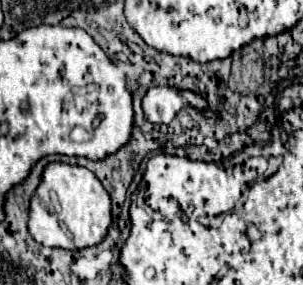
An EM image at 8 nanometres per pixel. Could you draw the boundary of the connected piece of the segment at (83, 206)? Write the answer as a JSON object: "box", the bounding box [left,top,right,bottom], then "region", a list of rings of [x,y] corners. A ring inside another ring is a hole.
{"box":[29,163,111,249],"region":[[[49,163],[41,183],[29,201],[29,235],[41,245],[61,249],[83,249],[97,245],[111,225],[111,199],[101,181],[85,167],[69,163]]]}

